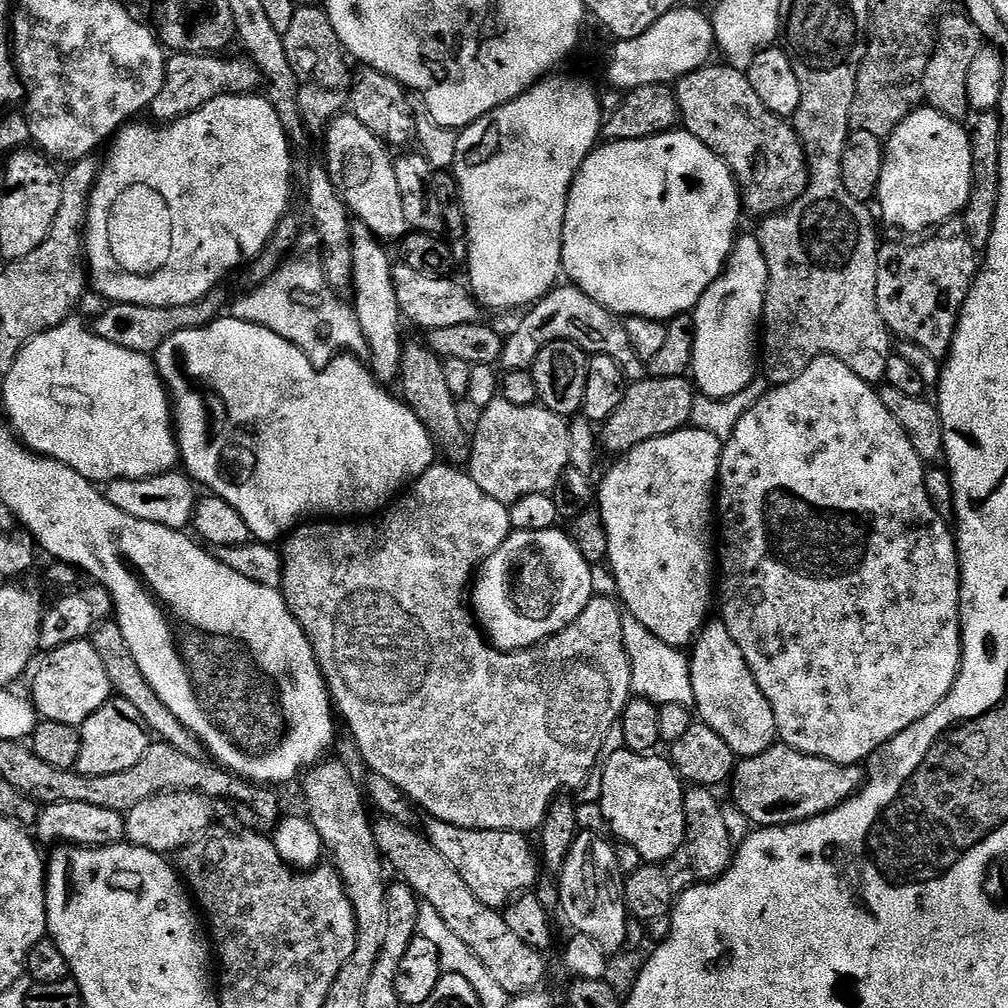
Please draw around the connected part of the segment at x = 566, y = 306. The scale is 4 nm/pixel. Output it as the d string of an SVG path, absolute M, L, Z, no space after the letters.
M557 286L553 288L551 292L548 292L543 298L536 301L535 304L531 305L531 307L521 315L525 316L521 318L520 325L518 325L512 333L507 333L506 339L504 340L504 351L498 361L499 367L503 369L504 372L523 372L522 366L527 364L531 369L531 365L528 363L528 356L533 356L532 352L538 355L539 352L536 348L539 348L541 351L547 346L544 340L548 340L549 342L569 340L589 354L611 356L613 361L624 369L625 373L632 374L632 372L638 371L639 368L641 371L642 361L636 356L631 346L630 338L624 329L623 319L610 310L603 308L598 302L594 302L594 298L587 296L582 289L575 286L567 287L568 288Z

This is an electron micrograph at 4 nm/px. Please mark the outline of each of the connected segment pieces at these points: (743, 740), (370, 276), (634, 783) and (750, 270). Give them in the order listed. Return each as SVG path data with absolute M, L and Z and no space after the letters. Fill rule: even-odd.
M721 631L719 635L697 639L691 649L692 689L696 699L694 708L700 711L699 719L719 739L721 736L725 746L737 752L737 757L757 756L772 747L777 739L774 710L748 669L742 650L728 632Z
M356 222L350 228L350 243L352 245L352 286L356 292L354 311L358 326L369 344L368 356L370 371L377 381L395 381L400 374L400 359L404 353L404 344L400 340L400 324L402 317L396 298L396 291L392 285L392 269L394 260L388 257L383 243L373 236L365 224Z
M619 751L609 754L600 776L600 812L619 843L633 847L641 861L663 865L663 860L680 852L685 843L686 788L682 777L673 768L671 759L664 757L663 760L660 756L637 751Z
M741 235L728 256L724 271L702 294L691 313L696 329L690 376L695 387L710 399L726 400L738 395L757 375L758 329L762 324L767 289L768 267L760 241L755 235Z

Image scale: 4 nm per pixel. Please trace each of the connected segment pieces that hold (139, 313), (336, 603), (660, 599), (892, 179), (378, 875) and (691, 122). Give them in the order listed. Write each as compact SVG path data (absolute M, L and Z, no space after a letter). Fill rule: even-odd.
M224 286L211 288L200 300L186 306L173 308L155 308L141 304L112 304L105 313L94 320L94 331L98 338L106 338L106 342L114 342L114 346L122 346L126 350L154 354L166 338L175 332L191 328L205 328L217 319L229 307L230 297Z
M448 464L441 466L427 468L417 480L407 485L403 494L397 495L387 511L367 522L301 523L283 541L284 601L288 603L288 608L302 626L314 650L316 660L320 663L320 673L324 675L324 682L328 686L330 699L339 719L345 720L346 728L352 732L357 748L371 771L382 774L382 778L389 782L394 782L394 786L401 788L413 805L421 804L428 811L429 817L441 820L443 824L477 828L482 832L532 834L541 827L554 797L570 790L566 788L578 787L587 778L588 771L592 768L592 751L596 744L602 743L608 732L617 727L618 722L604 716L604 712L608 712L608 704L616 700L612 716L617 720L621 719L629 704L630 698L625 696L624 688L632 692L632 663L629 661L624 664L628 651L620 650L624 644L616 644L616 619L622 616L622 612L612 604L603 605L602 610L609 617L606 627L612 628L612 632L608 632L612 640L604 640L604 644L600 644L600 656L592 655L596 648L592 648L592 631L587 627L583 629L583 640L580 644L559 644L559 639L548 638L531 648L515 652L501 652L499 648L491 647L489 641L482 638L473 613L464 609L464 587L467 584L469 587L477 565L492 556L502 546L502 542L506 542L513 535L510 514L505 505L499 504L482 491L467 471Z
M679 428L677 432L672 432L672 458L668 458L670 462L666 464L670 470L668 484L666 488L598 488L598 511L601 516L601 522L604 523L605 534L608 538L608 555L606 557L607 567L610 569L610 575L614 581L615 591L620 591L620 596L624 599L623 607L638 622L642 622L642 626L646 626L652 633L671 648L677 650L683 649L683 644L691 645L697 639L700 627L704 624L704 619L708 616L708 603L714 600L714 548L708 545L708 535L714 532L714 489L710 486L704 486L706 480L710 478L712 470L692 470L692 468L700 468L702 460L706 458L706 452L710 450L708 446L712 444L712 435L706 430L693 428Z
M920 106L903 117L900 125L893 130L892 134L886 140L884 150L884 165L882 166L882 178L880 185L876 191L875 199L880 200L880 210L878 208L878 216L881 221L883 219L892 228L897 228L900 232L924 232L927 228L932 228L935 224L944 224L949 216L959 217L963 213L964 207L968 204L970 198L970 190L972 189L972 142L966 128L963 128L963 123L950 119L949 116L944 116L938 110L934 110L931 106Z
M335 758L325 759L305 776L308 776L304 780L304 800L308 803L306 815L325 844L327 855L332 855L331 867L340 876L356 915L356 949L351 961L342 966L335 982L327 988L326 996L332 1000L341 996L349 1000L352 1006L358 1006L364 1001L366 982L370 982L378 954L382 954L382 938L386 934L385 865L372 833L373 821L368 821L368 814L364 810L366 800L361 785L347 774L344 762Z
M727 62L719 63L709 63L707 67L679 77L674 84L674 93L683 131L694 134L698 142L717 152L722 159L731 159L733 165L728 169L732 172L743 158L749 156L759 137L783 131L786 124L766 110L762 98L754 94L747 71L734 69Z

